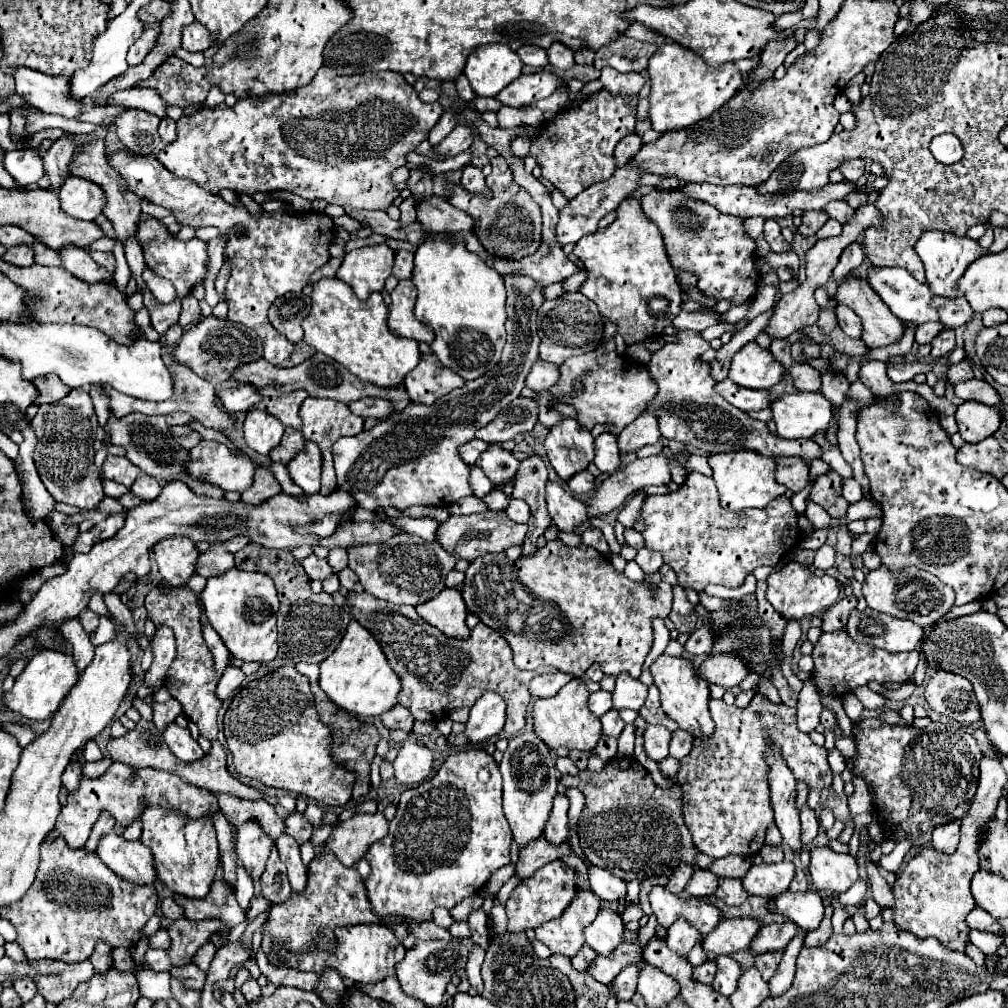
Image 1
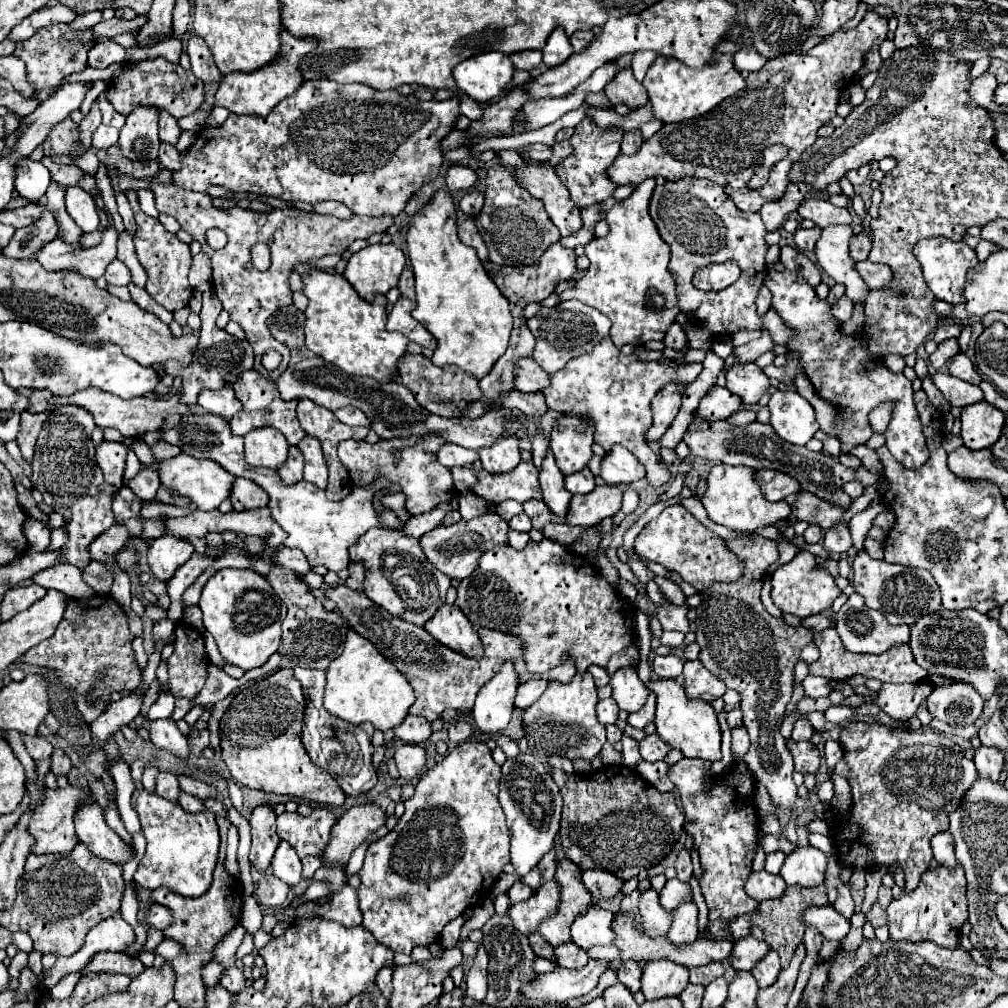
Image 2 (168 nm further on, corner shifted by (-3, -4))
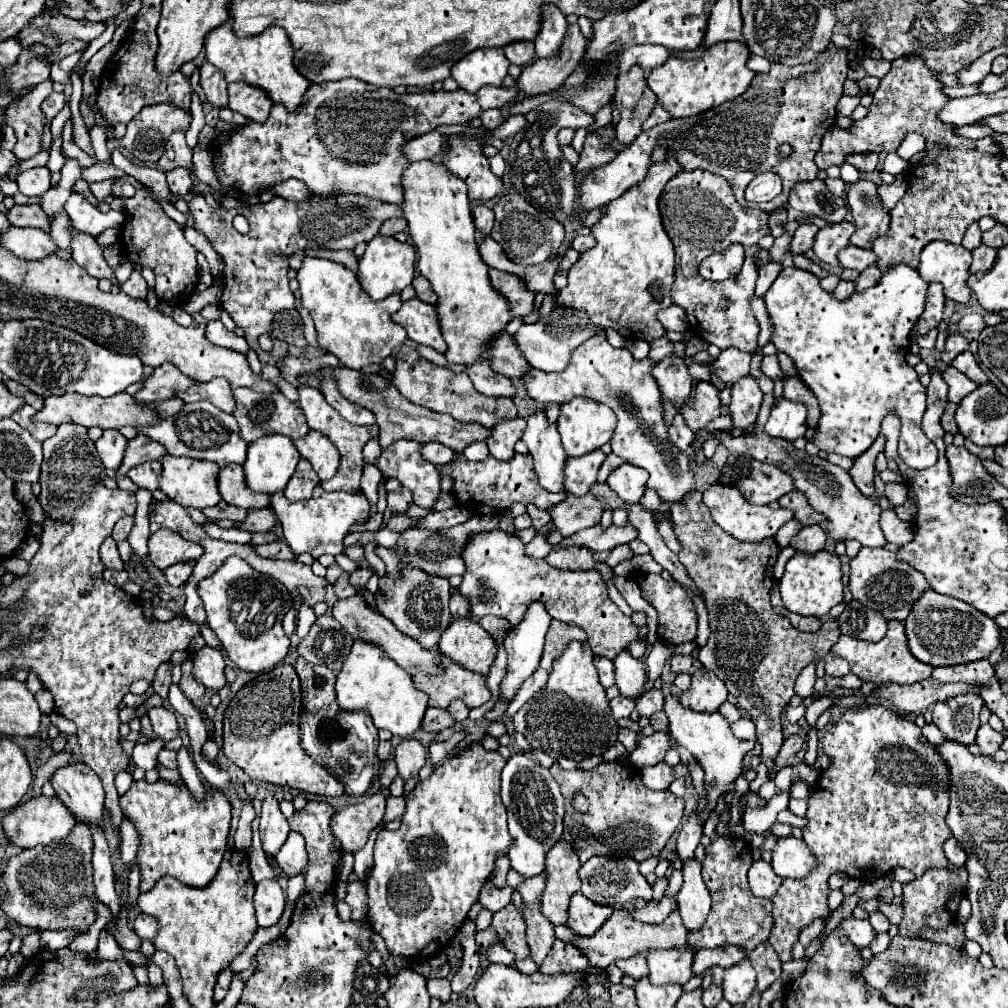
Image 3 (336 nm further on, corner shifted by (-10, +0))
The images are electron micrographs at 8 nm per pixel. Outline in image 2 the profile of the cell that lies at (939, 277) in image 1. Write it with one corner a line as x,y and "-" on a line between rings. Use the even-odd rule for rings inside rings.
928,237
928,239
922,239
914,245
914,257
922,265
926,283
930,285
930,291
936,295
936,299
942,299
950,305
966,303
966,299
964,299
966,273
968,273
968,269
978,265
978,257
976,257
974,249
970,249
962,241
950,241
950,239
942,239
942,237

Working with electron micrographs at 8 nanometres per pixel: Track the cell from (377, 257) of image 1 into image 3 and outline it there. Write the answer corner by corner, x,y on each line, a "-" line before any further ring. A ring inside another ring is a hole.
377,235
365,249
365,255
359,259
357,279
371,299
385,299
391,293
403,291
411,285
415,275
415,249
409,243
401,243
395,237

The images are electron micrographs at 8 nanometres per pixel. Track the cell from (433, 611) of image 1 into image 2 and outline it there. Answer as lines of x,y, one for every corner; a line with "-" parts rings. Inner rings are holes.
444,603
438,609
438,615
434,615
434,619
430,619
424,629
430,631
430,635
434,635
434,639
440,641
444,647
456,653
476,659
480,659
484,653
478,633
472,629
466,615
462,615
462,611
458,611
458,607
454,605

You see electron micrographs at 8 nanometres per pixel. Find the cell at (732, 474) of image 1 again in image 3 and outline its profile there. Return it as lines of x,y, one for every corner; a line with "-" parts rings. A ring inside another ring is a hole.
713,483
705,493
703,493
705,505
711,511
711,517
717,525
721,525
727,533
731,533
739,541
761,541
765,537
775,537
781,525
785,525
789,519
793,519
793,511
789,509
771,509
771,507
757,507
751,505
741,491
735,487
721,487
721,483

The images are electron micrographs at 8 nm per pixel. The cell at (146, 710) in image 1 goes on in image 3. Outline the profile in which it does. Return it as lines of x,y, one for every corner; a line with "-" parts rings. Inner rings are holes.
161,663
159,669
157,669
157,675
151,683
153,691
161,697
161,699
167,699
167,691
169,691
169,685
171,685
171,665
169,663

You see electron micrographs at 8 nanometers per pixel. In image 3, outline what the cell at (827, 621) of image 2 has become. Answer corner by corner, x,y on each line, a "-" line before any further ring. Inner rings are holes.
775,609
777,613
785,615
795,629
799,631
817,631
821,627
821,619
817,617
803,617
803,615
797,615
797,613
789,613
789,611
781,611
781,609

